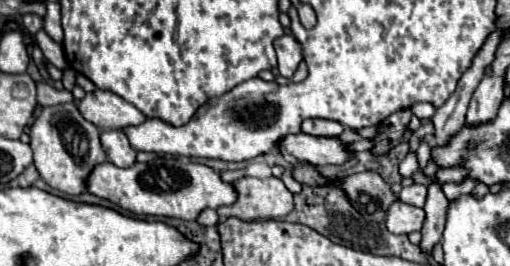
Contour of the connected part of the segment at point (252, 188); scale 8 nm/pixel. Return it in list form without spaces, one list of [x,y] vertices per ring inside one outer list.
[[[244,176],[234,182],[234,190],[238,190],[238,198],[230,206],[220,206],[216,212],[224,218],[240,218],[246,222],[252,220],[268,220],[282,218],[292,208],[292,192],[284,186],[280,178],[250,178]]]

